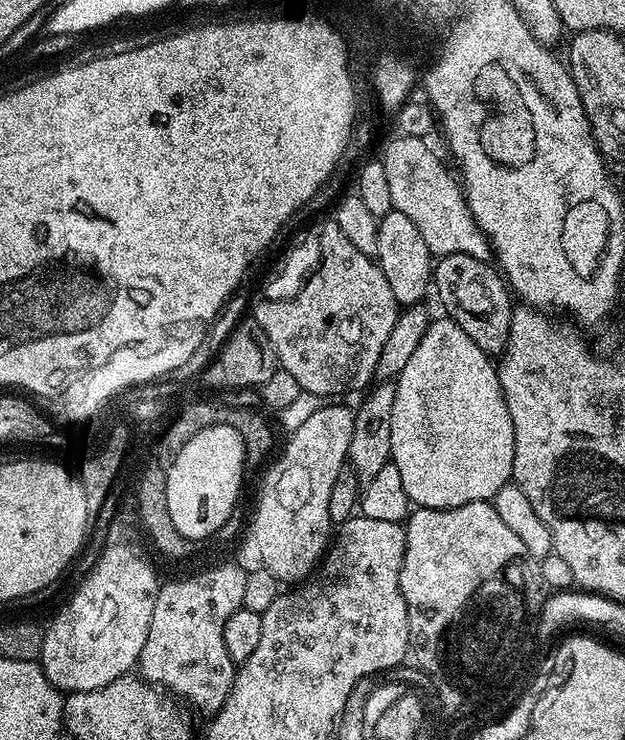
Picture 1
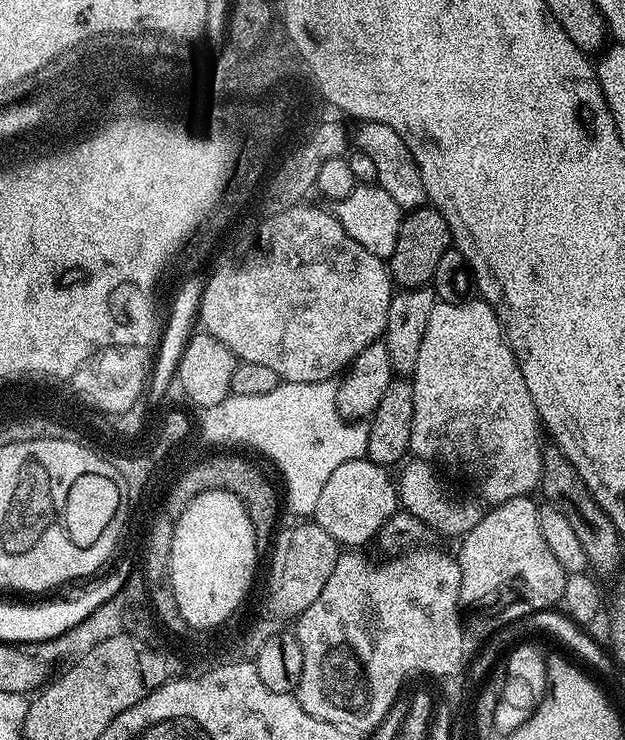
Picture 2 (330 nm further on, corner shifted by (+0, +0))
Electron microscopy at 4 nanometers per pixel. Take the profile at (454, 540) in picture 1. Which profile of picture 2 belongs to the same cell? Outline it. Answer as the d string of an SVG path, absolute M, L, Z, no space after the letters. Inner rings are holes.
M519 496L489 507L479 522L464 533L458 553L464 600L483 598L484 592L496 588L504 576L520 576L536 600L552 600L559 605L569 573L554 558L550 546L546 546L546 538L542 538L542 526L538 526L540 508L534 501L532 496Z

